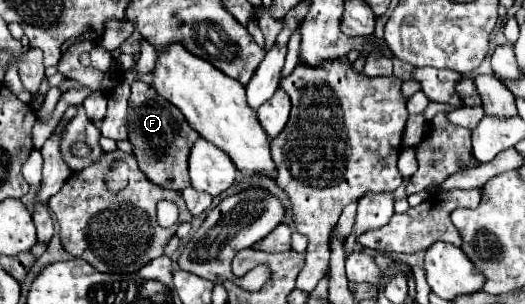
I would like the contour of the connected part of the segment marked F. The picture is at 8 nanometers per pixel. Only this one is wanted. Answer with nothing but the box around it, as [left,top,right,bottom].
[128,81,200,191]

